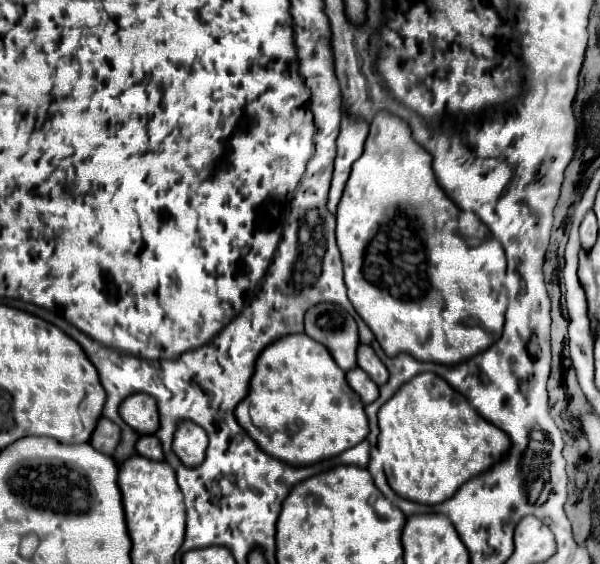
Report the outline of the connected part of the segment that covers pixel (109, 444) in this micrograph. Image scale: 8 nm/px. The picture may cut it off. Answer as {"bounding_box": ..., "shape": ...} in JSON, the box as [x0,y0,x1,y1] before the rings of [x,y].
{"bounding_box":[91,418,119,454],"shape":[[[99,418],[95,432],[91,434],[91,446],[95,446],[95,450],[103,452],[103,454],[113,454],[115,446],[119,444],[119,426],[113,424],[109,418]]]}

